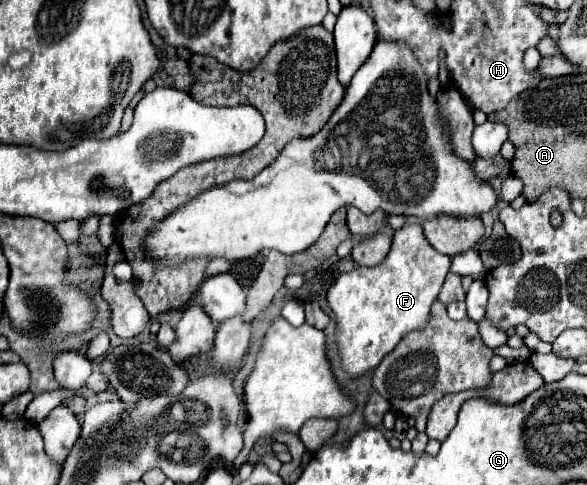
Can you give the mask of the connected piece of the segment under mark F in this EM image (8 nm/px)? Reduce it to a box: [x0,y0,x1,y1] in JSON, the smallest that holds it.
[328,223,450,377]

